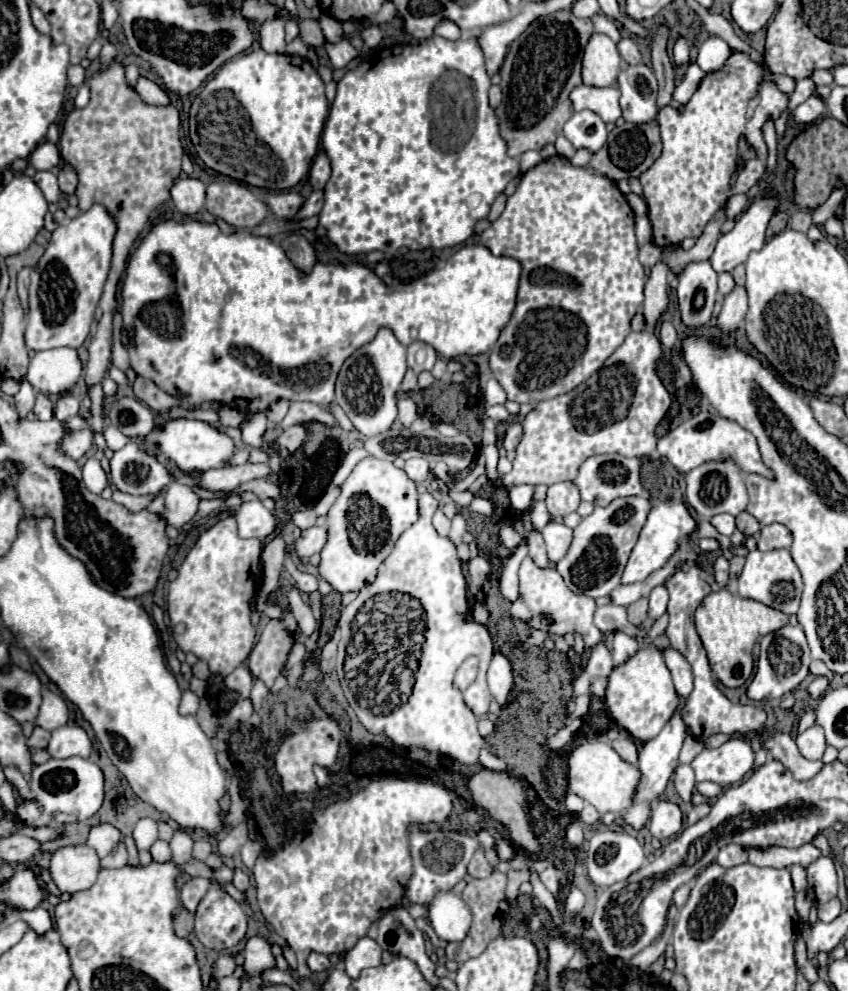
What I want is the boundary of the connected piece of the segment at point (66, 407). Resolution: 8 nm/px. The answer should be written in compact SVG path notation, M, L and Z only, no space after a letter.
M64 395L64 397L60 397L60 399L58 399L58 405L56 405L56 419L66 421L66 419L78 415L78 407L80 407L78 397L74 397L74 395Z

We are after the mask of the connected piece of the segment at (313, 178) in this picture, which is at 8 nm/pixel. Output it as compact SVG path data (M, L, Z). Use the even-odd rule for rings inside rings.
M320 151L310 167L310 185L312 189L322 189L326 185L326 181L330 179L330 167L328 167L328 157L324 155L324 151Z

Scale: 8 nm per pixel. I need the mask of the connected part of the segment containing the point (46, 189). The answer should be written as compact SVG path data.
M38 171L32 179L40 187L44 199L48 203L56 203L62 197L62 191L58 187L58 179L56 179L56 175L52 171Z

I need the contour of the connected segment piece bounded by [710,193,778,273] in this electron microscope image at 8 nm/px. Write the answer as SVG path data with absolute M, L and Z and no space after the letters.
M776 193L752 201L752 205L736 221L734 229L718 239L716 249L710 257L710 265L716 273L732 271L740 263L744 263L752 251L760 251L760 247L766 243L766 225L774 215L776 205Z

